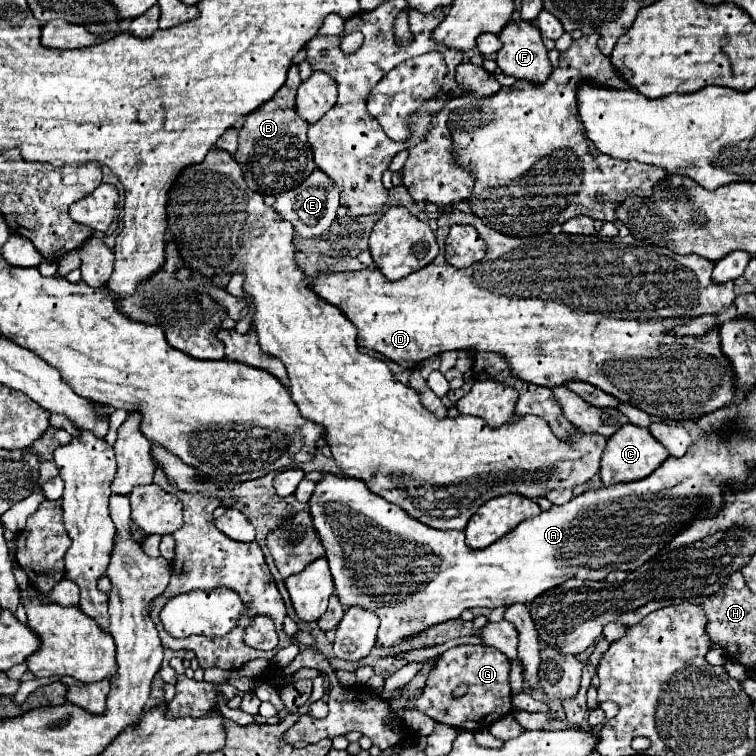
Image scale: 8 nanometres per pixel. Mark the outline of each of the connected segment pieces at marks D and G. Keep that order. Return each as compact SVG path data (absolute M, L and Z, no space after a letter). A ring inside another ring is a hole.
M445 212L439 216L437 220L439 228L437 228L437 240L439 246L443 248L443 240L447 230L451 224L469 224L473 226L479 236L487 242L487 252L485 252L485 260L469 266L469 268L453 268L451 264L447 264L443 252L435 258L433 264L429 264L427 268L423 268L423 272L413 272L411 276L399 280L399 282L389 282L377 268L369 270L359 270L359 272L321 272L315 276L307 276L309 288L315 290L315 294L319 298L323 298L325 302L337 306L359 330L357 342L361 348L367 350L375 350L381 352L383 356L387 356L389 360L405 366L407 370L415 368L419 362L437 356L445 350L467 350L467 352L495 352L501 354L507 360L507 366L511 370L513 376L519 376L525 382L537 384L537 386L545 386L545 388L555 388L555 386L563 386L569 380L581 380L581 382L589 382L595 388L615 396L621 402L627 402L631 406L641 408L643 412L651 414L651 416L659 416L659 418L671 418L671 420L695 420L697 416L703 416L705 412L713 412L717 408L723 408L727 404L733 402L735 398L735 388L733 388L733 368L729 364L729 360L723 356L721 352L721 344L719 344L719 334L715 332L707 332L707 336L701 338L683 338L679 340L677 336L669 336L665 334L667 330L675 328L675 324L685 324L687 320L693 320L695 316L701 314L711 314L711 312L719 312L723 308L727 308L733 302L733 284L711 284L711 272L713 272L713 264L709 260L703 260L701 256L679 256L667 248L659 248L659 246L651 246L647 242L637 240L635 236L615 236L615 238L601 238L601 236L571 236L571 234L543 234L543 236L531 236L531 238L511 238L511 236L503 236L491 228L487 228L479 216L475 216L473 212L465 214L465 212Z
M455 646L443 652L435 660L435 668L427 680L427 686L415 698L413 708L427 714L435 722L455 726L459 730L487 730L501 716L511 714L511 688L509 688L509 660L505 654L491 646ZM461 684L469 686L463 698L453 698L453 690Z

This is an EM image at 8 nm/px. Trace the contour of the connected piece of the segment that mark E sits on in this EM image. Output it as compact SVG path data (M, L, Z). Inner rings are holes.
M315 168L311 172L311 176L299 184L299 188L287 190L287 192L279 192L277 200L273 202L273 208L295 226L297 234L301 234L303 238L315 238L319 234L323 234L331 222L337 216L337 208L339 208L339 200L341 200L341 192L337 188L337 184L319 168Z

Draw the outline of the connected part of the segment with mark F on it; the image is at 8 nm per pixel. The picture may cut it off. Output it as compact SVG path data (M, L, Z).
M511 22L499 34L503 48L497 52L497 66L503 74L529 80L535 84L543 84L553 72L547 48L543 46L543 38L539 28L531 22Z

